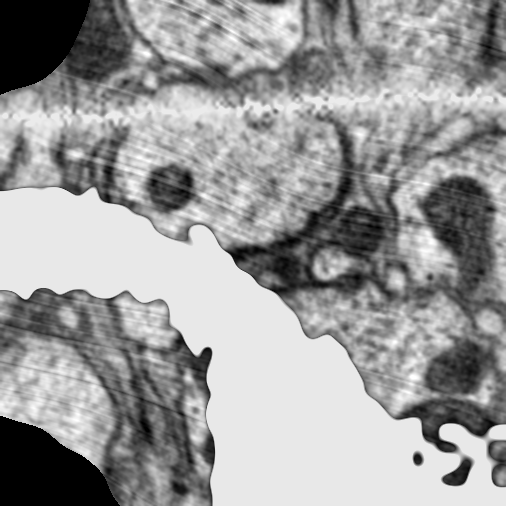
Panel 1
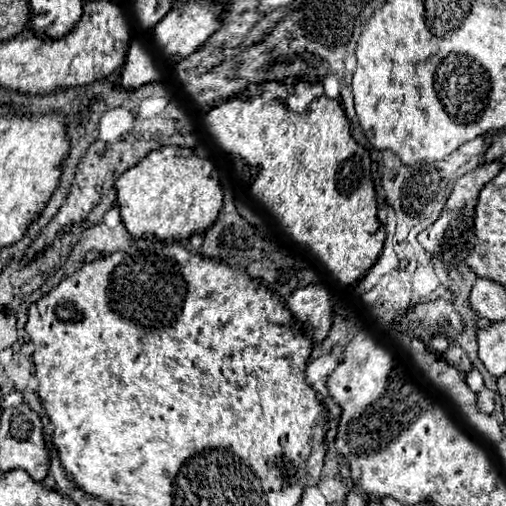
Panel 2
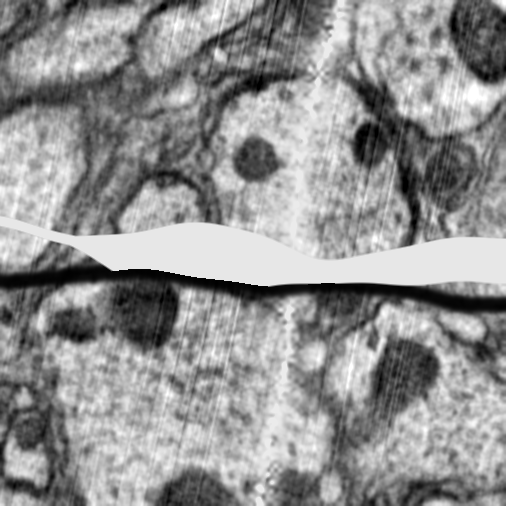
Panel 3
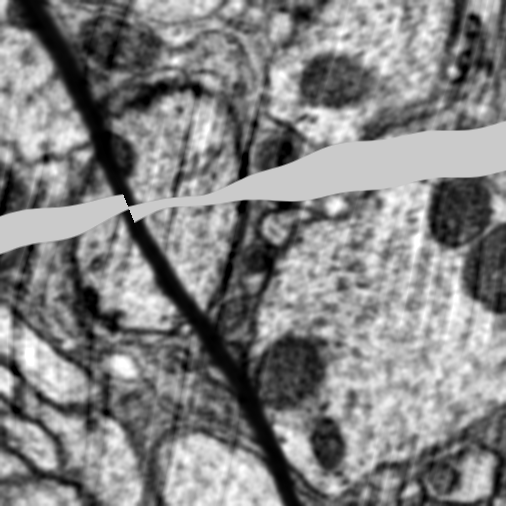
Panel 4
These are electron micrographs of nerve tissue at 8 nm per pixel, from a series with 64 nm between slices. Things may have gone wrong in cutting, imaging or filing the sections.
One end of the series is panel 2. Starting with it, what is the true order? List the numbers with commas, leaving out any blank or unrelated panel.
2, 1, 3, 4

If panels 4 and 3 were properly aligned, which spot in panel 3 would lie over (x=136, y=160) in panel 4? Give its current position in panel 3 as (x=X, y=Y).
(x=367, y=166)

